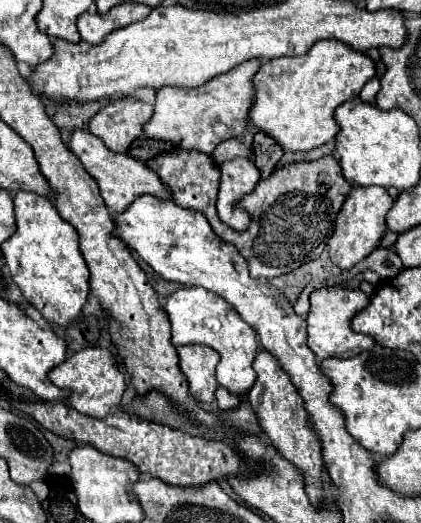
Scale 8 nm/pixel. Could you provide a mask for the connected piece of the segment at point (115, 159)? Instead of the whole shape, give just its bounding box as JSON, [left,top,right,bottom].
[66,129,170,213]

